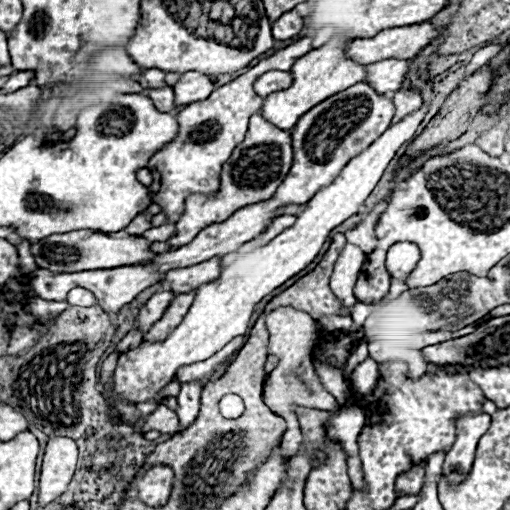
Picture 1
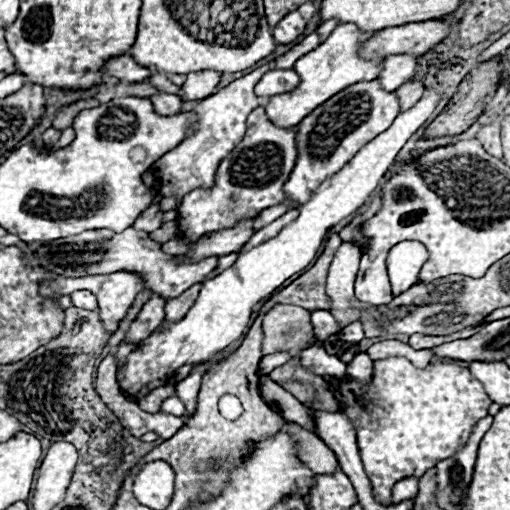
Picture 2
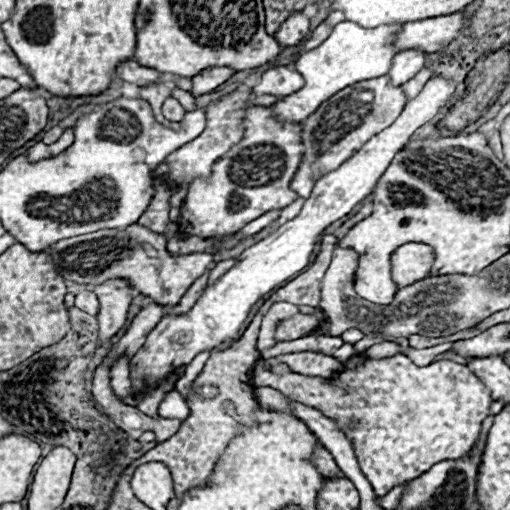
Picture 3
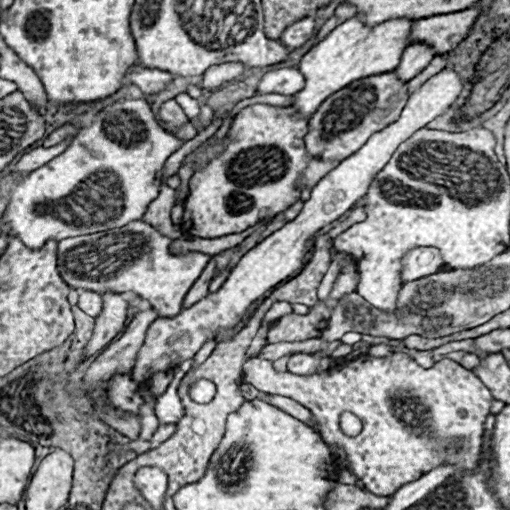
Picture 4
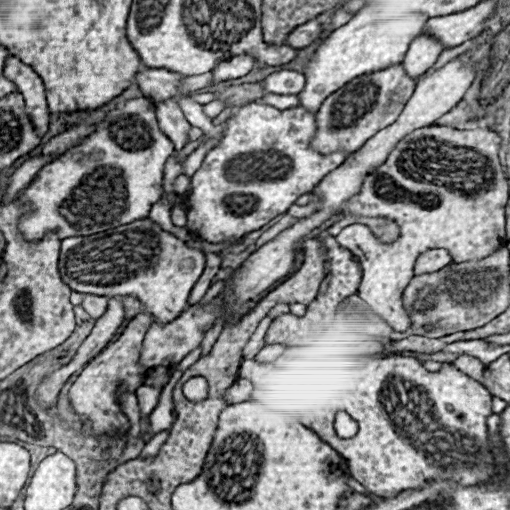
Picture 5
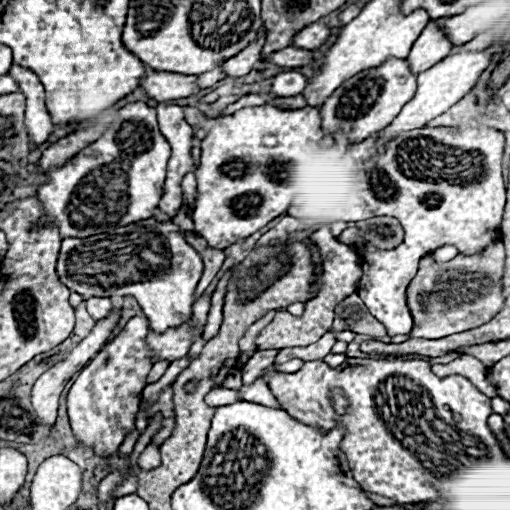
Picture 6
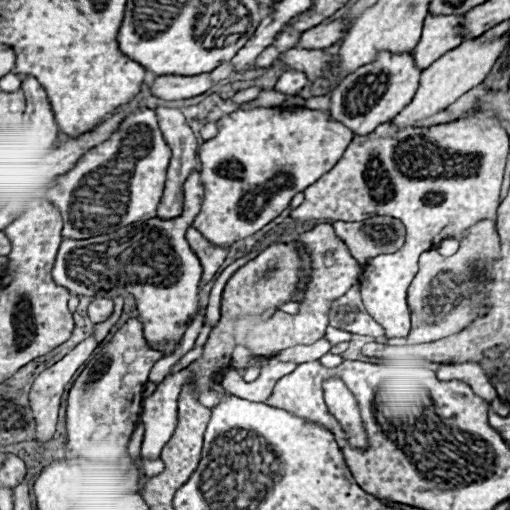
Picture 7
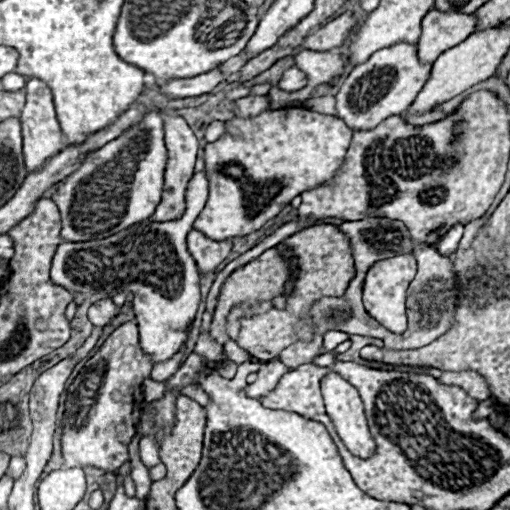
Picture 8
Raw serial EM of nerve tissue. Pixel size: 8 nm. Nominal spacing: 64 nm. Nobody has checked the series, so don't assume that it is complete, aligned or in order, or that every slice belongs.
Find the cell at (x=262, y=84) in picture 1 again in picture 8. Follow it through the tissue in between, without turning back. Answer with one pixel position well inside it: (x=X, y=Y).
(x=293, y=80)

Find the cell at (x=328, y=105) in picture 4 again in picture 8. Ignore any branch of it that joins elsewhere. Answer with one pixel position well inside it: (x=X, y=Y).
(x=385, y=87)

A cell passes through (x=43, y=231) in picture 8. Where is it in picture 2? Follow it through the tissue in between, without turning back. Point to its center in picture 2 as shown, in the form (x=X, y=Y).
(x=19, y=320)

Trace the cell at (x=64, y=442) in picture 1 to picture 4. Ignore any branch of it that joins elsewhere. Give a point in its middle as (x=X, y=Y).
(x=50, y=488)

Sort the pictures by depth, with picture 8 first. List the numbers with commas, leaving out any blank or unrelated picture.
8, 7, 6, 5, 4, 3, 2, 1

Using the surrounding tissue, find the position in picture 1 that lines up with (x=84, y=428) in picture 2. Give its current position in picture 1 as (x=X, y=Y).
(x=84, y=428)

